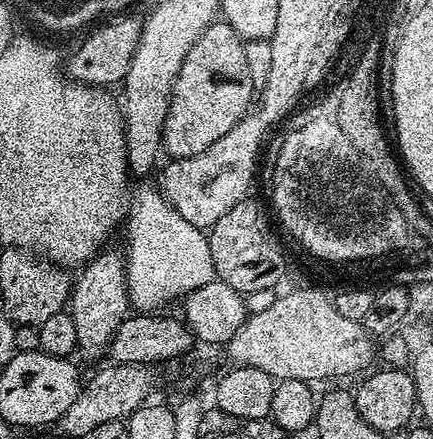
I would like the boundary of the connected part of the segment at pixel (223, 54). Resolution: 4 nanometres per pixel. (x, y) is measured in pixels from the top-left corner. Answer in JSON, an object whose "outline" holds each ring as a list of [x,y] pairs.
{"outline":[[[216,19],[197,43],[193,43],[189,55],[185,55],[185,63],[181,63],[163,128],[166,156],[171,159],[192,157],[213,147],[217,139],[229,135],[234,125],[246,116],[256,93],[249,77],[243,38],[223,19]]]}

